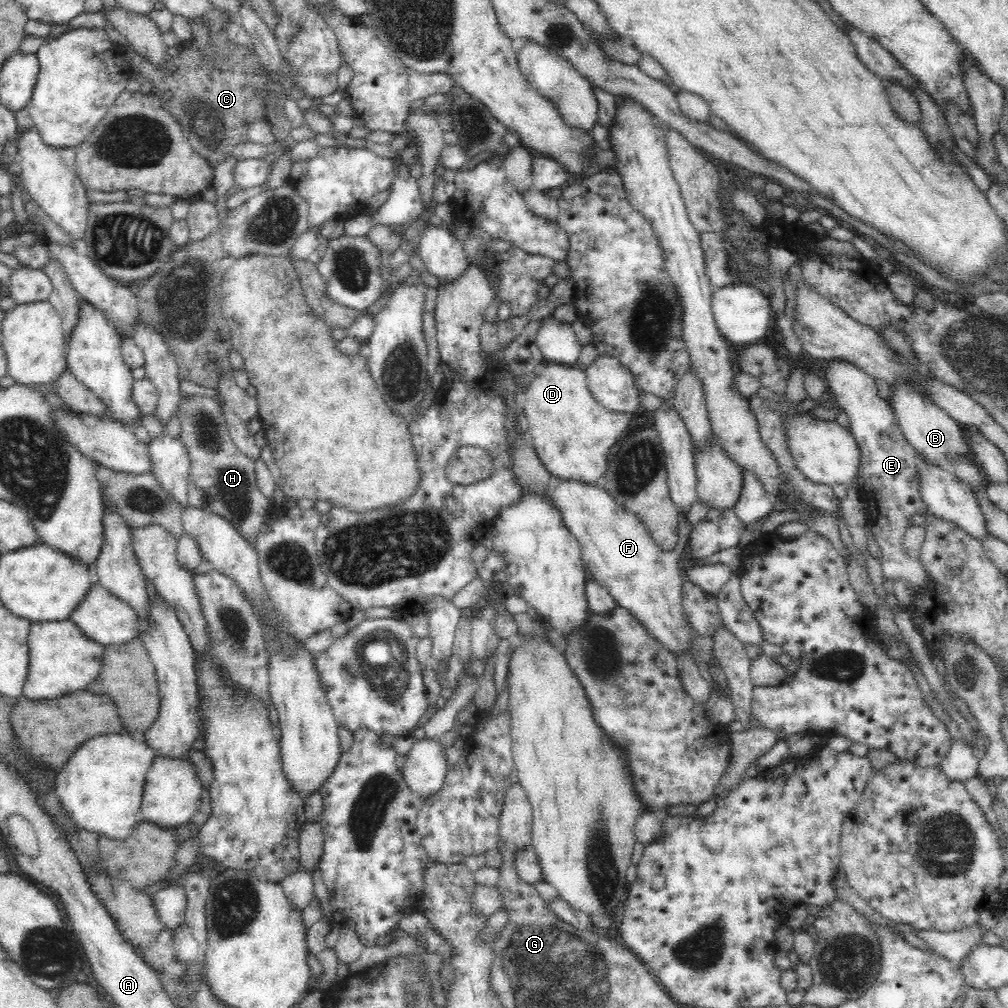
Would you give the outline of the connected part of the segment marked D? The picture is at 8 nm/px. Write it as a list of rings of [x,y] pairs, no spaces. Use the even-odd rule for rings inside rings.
[[[545,363],[543,371],[522,397],[531,443],[545,470],[558,480],[602,484],[608,458],[616,441],[626,430],[633,414],[620,414],[603,408],[590,393],[585,372],[577,366]]]

